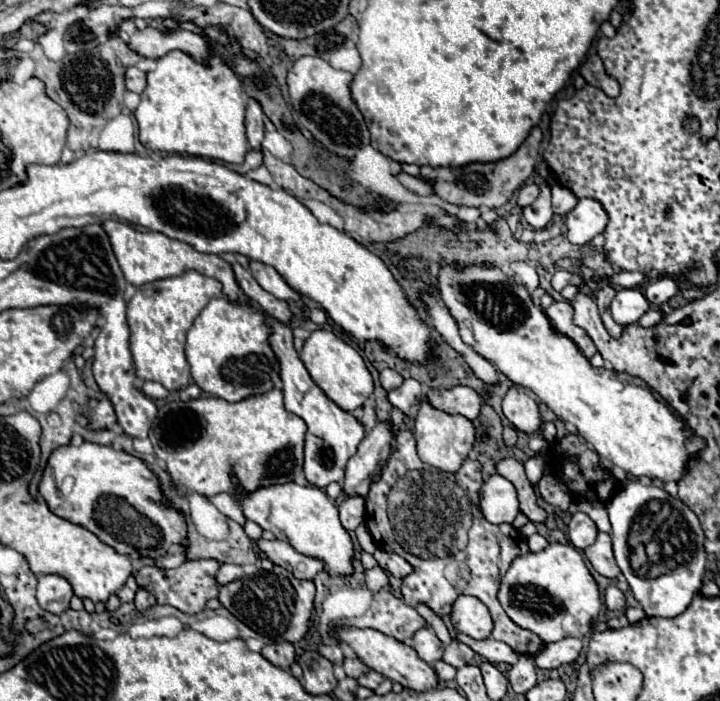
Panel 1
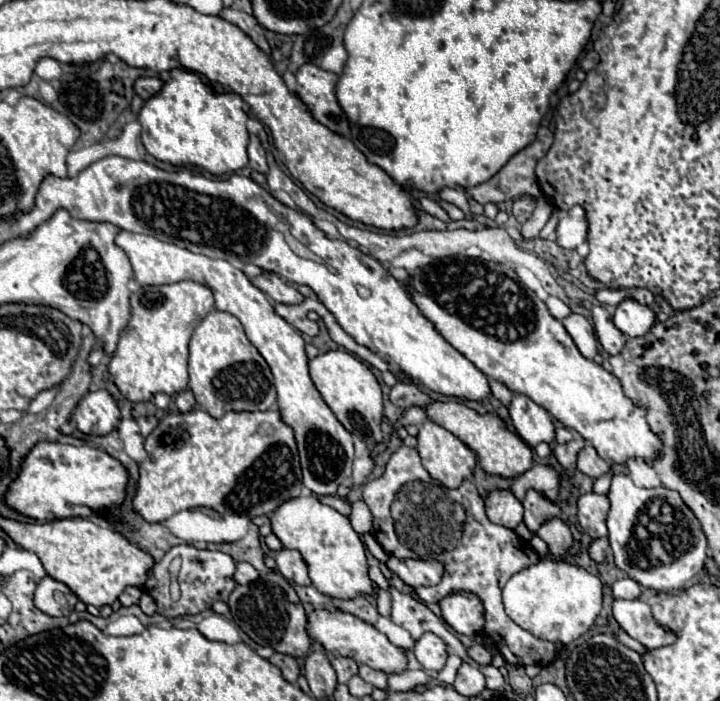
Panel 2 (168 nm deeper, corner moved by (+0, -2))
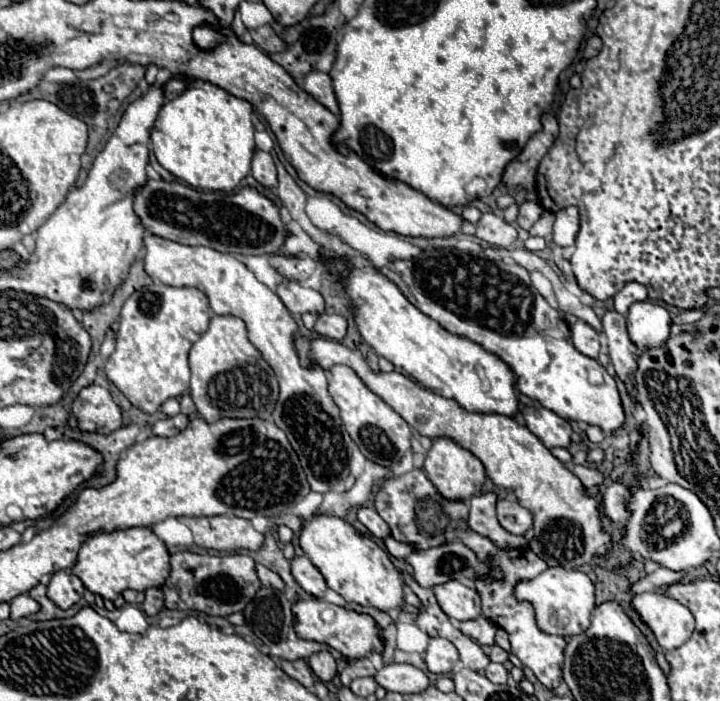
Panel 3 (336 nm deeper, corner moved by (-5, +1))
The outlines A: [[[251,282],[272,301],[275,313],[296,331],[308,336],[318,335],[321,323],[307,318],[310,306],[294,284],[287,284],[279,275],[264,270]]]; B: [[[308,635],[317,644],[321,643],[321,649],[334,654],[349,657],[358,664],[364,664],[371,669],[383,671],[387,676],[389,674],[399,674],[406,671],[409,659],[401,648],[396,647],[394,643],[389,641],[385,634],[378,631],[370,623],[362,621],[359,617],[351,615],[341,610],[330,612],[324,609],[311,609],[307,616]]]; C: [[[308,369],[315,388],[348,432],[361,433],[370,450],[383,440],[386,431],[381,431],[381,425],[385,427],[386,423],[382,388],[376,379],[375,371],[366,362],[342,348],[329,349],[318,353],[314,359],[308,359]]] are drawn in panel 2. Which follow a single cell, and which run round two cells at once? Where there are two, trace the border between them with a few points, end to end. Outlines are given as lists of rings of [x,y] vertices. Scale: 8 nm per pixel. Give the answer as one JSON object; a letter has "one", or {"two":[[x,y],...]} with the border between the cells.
{"A":{"two":[[306,301],[295,304],[272,302]]},"B":"one","C":"one"}

